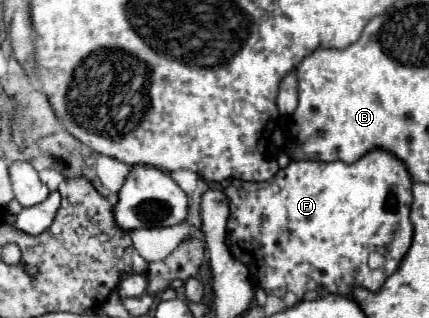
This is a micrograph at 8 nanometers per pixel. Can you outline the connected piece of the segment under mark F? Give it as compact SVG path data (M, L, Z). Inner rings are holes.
M373 148L353 164L337 162L313 162L301 160L291 162L287 168L279 170L273 182L251 184L243 180L233 180L225 194L229 196L229 224L227 224L227 244L251 272L253 280L267 292L283 296L285 290L293 290L297 298L303 298L305 290L315 290L323 286L327 292L337 292L343 296L351 294L353 286L365 286L369 290L379 290L383 282L397 270L405 252L413 240L413 224L409 220L411 196L411 174L403 160L395 154ZM377 250L385 256L385 264L379 270L367 266L367 256Z

